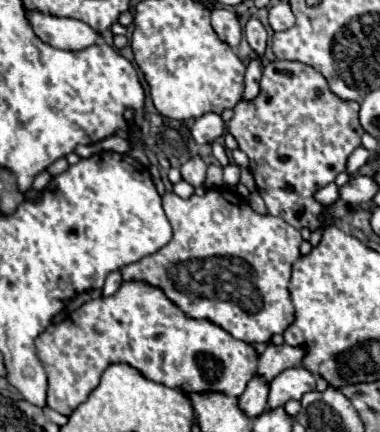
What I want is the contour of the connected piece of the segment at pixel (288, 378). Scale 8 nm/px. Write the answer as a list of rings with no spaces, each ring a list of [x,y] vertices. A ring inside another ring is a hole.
[[[304,366],[288,368],[270,382],[268,408],[284,406],[292,398],[300,400],[306,392],[312,392],[314,388],[316,388],[316,378],[308,368]]]

